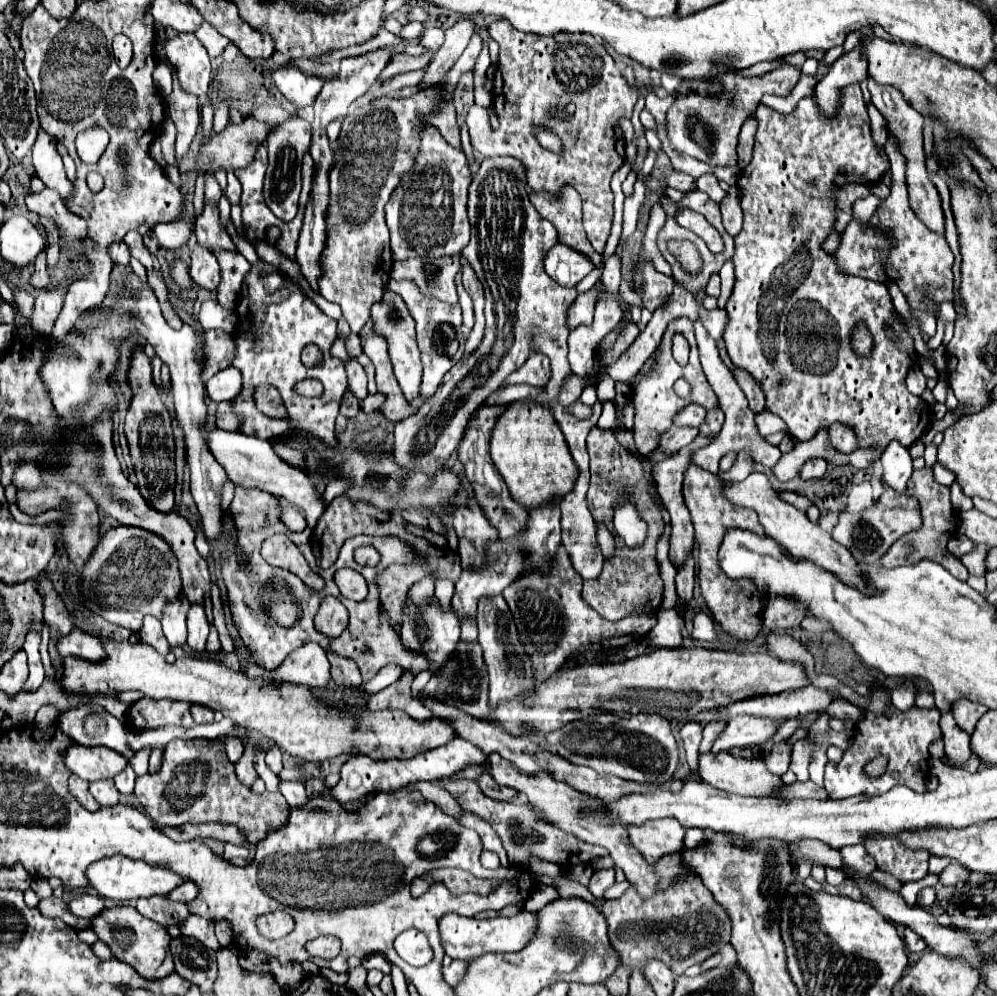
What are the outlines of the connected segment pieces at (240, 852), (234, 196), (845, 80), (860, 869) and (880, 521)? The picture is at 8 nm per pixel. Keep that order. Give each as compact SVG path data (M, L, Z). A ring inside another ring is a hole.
M224 843L224 857L226 857L226 859L234 859L234 857L244 857L244 859L248 859L248 847Z
M228 169L228 185L224 189L224 197L230 201L230 205L236 205L240 201L240 181L234 175L234 169Z
M856 45L850 53L842 55L830 69L830 73L816 85L816 99L824 115L834 115L838 105L838 93L852 83L860 83L868 75L868 59L862 47Z
M848 845L838 849L842 855L844 871L846 873L856 873L856 875L870 875L876 869L876 863L872 863L872 857L864 851L862 845Z
M886 487L882 497L874 501L874 505L862 513L848 513L842 511L838 517L838 525L832 531L832 537L848 547L852 557L856 561L866 561L866 563L880 563L884 553L890 549L894 541L898 541L904 533L918 531L922 527L922 517L920 517L920 503L914 495L908 495L908 491L898 493L892 487Z

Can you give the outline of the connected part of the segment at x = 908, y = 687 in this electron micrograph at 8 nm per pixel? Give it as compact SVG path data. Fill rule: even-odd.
M913 681L901 684L892 690L892 703L900 711L908 711L915 706L916 686Z

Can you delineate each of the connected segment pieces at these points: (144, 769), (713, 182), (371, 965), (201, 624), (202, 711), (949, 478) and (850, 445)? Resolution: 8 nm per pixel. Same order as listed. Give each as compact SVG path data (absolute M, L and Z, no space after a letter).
M141 749L136 752L134 757L130 760L130 764L137 776L142 776L148 773L148 761L150 754L150 749Z
M704 173L704 175L698 179L696 187L698 187L700 191L708 193L716 203L720 203L720 199L726 195L726 191L722 191L720 185L718 185L718 177L716 177L716 175L706 175L706 173Z
M370 955L362 959L362 967L366 969L380 969L382 973L390 973L390 961L384 955Z
M190 605L186 621L188 621L188 641L186 643L194 651L204 651L209 634L209 624L206 621L204 609Z
M192 705L192 717L196 723L212 723L214 721L214 711L208 707L196 707Z
M936 461L932 469L934 469L934 477L936 477L936 481L938 481L938 483L942 483L942 485L946 485L946 487L950 487L950 485L954 483L956 475L954 475L950 469L946 469L940 461Z
M832 423L830 439L832 439L832 445L840 453L852 453L858 449L858 437L856 437L854 429L844 425L844 423Z

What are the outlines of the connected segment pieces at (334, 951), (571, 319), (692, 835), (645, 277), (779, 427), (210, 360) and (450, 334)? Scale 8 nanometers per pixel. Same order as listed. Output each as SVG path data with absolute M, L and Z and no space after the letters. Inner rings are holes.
M318 937L306 943L306 951L312 957L322 957L322 959L334 959L340 953L340 939L338 937Z
M596 281L594 287L582 295L578 295L578 299L572 303L570 307L570 315L568 315L568 327L574 329L576 325L590 325L592 323L592 315L594 315L594 305L596 305L596 295L600 295L602 291L602 281Z
M688 827L686 837L684 837L684 845L686 847L696 847L696 845L704 843L704 839L706 839L706 835L698 827Z
M638 261L632 269L632 289L642 297L646 309L654 311L660 307L672 293L674 281L668 275L662 275L654 269L650 261Z
M762 411L756 417L756 427L760 435L770 435L770 433L778 433L778 431L786 431L784 421L778 419L778 415L772 415L770 411Z
M222 329L206 331L204 333L204 353L206 353L206 363L204 363L202 379L208 381L214 373L232 365L234 353L236 353L236 341L232 333L226 333Z
M390 279L388 289L402 295L402 299L408 303L408 309L412 311L412 317L416 319L416 340L420 353L422 353L422 365L424 365L422 399L428 399L430 395L434 395L444 373L450 371L450 367L454 367L454 363L460 361L464 355L460 305L440 303L438 299L424 299L424 295L420 295L414 283L396 283L394 279Z

